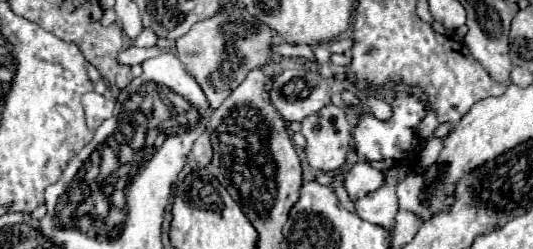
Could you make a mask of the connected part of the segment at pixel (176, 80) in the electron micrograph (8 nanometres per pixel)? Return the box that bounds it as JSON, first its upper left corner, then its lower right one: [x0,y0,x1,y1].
[131,53,207,111]

